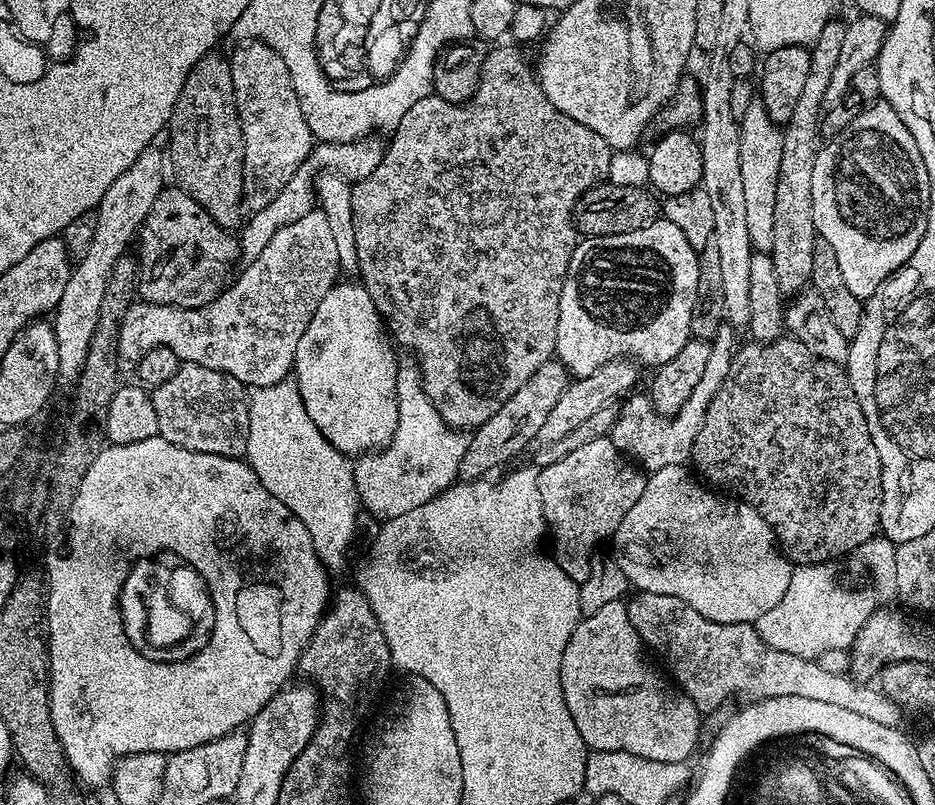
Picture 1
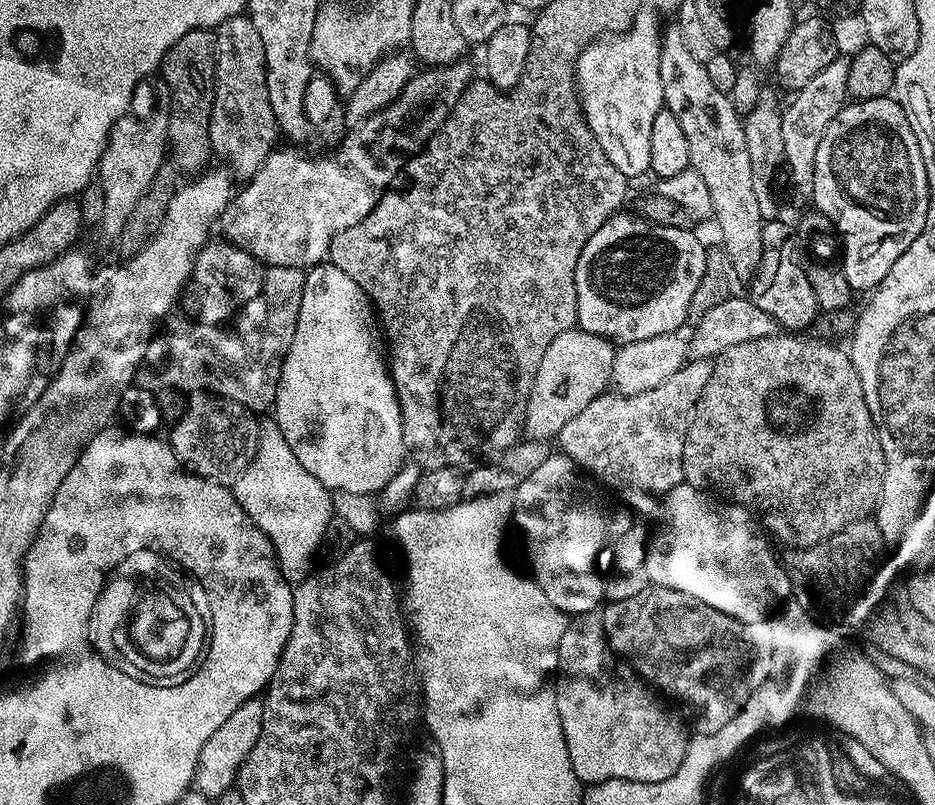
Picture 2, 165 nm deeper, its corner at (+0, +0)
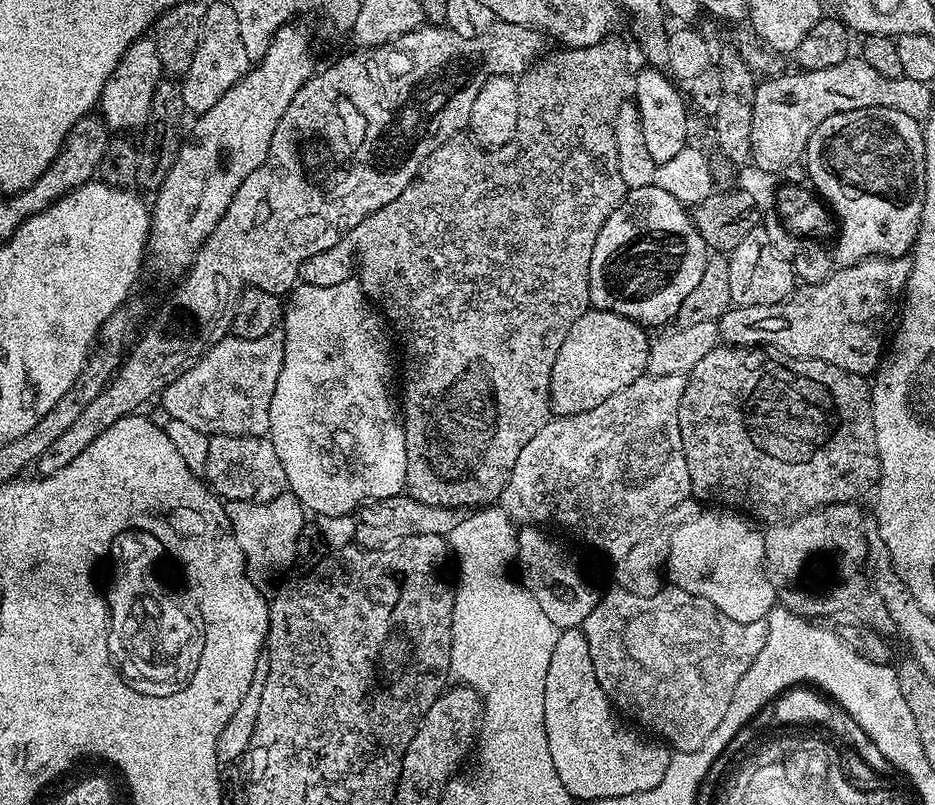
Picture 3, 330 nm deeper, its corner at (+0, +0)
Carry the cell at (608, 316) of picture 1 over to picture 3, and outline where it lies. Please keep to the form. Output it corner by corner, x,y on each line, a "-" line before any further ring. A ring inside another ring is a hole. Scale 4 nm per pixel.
654,183
631,189
620,208
606,218
606,226
602,226
598,242
594,242
594,254
590,258
591,307
622,314
635,324
671,325
678,314
678,306
682,306
690,290
694,290
694,285
702,278
709,255
710,249
702,242
700,231
692,225
692,217
685,205
679,204

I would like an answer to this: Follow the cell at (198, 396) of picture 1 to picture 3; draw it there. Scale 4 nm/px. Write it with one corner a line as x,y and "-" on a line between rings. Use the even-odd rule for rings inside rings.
214,436
209,442
209,453
206,457
205,470
202,473
203,479
209,488
216,493
217,496
225,501
230,500
273,500
279,496
285,495
289,491
288,479
286,478
286,470
282,470
282,461
278,459
278,454
274,450
271,439
268,436

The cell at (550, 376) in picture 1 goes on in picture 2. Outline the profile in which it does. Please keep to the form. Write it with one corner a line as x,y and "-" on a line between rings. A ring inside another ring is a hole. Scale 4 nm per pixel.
579,326
566,330
546,346
542,362
538,362
538,374
534,374
534,386
526,402
524,432
533,440
545,442
559,437
562,426
570,418
578,418
590,402
609,391
617,345
598,334
590,334

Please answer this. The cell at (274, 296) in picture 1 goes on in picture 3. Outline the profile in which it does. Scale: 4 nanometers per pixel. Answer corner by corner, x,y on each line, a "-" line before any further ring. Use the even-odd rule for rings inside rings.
277,330
266,334
257,340
250,338
238,338
234,335
225,336
222,342
218,342
204,355
201,360
194,362
194,366
190,366
190,370
186,370
178,378
174,378
172,382
167,384
164,391
158,397
158,404
166,408
170,420
177,419
186,422
187,425
194,426
197,431
208,434
209,437
214,436
268,436
270,430
270,398
274,398
274,386
278,386
278,374
282,370
282,362
284,361
284,333

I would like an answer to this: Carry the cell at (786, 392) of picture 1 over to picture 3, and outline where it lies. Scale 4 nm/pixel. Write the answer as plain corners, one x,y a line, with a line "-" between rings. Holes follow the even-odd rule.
718,346
710,350
710,354
706,354
706,358
702,358
702,362
698,362
692,372
687,373
687,378
686,390
678,406
678,426
682,434
682,450
686,454
686,470
690,470
692,496
697,501
713,500
713,505
747,514
757,521
765,520
765,525
771,526
781,523
782,518
800,516
803,512
815,512
828,504
850,504
859,501
859,496
866,495
868,491
869,495
877,487
880,479
880,459
872,417
872,389
865,377
838,370
838,366
830,366
821,360
803,360
770,348

